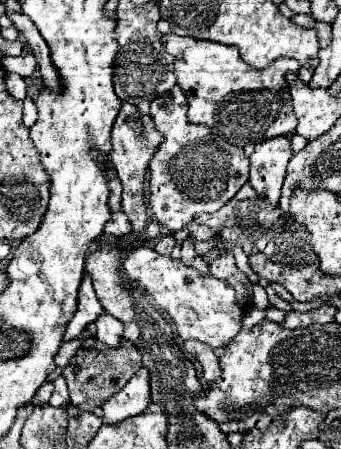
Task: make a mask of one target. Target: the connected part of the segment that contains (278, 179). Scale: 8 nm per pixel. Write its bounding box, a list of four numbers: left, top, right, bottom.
[248,136,292,204]

